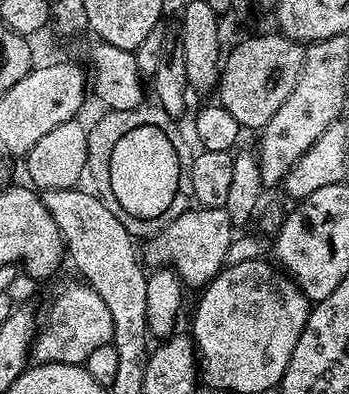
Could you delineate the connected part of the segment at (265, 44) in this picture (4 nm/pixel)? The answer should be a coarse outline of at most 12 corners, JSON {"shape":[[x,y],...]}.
{"shape":[[272,30],[224,53],[216,99],[260,130],[287,102],[305,50]]}

